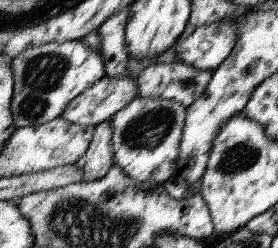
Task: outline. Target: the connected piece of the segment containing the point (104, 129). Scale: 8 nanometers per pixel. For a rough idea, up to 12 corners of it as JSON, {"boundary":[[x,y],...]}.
{"boundary":[[112,117],[94,128],[81,157],[84,182],[102,180],[115,164]]}

